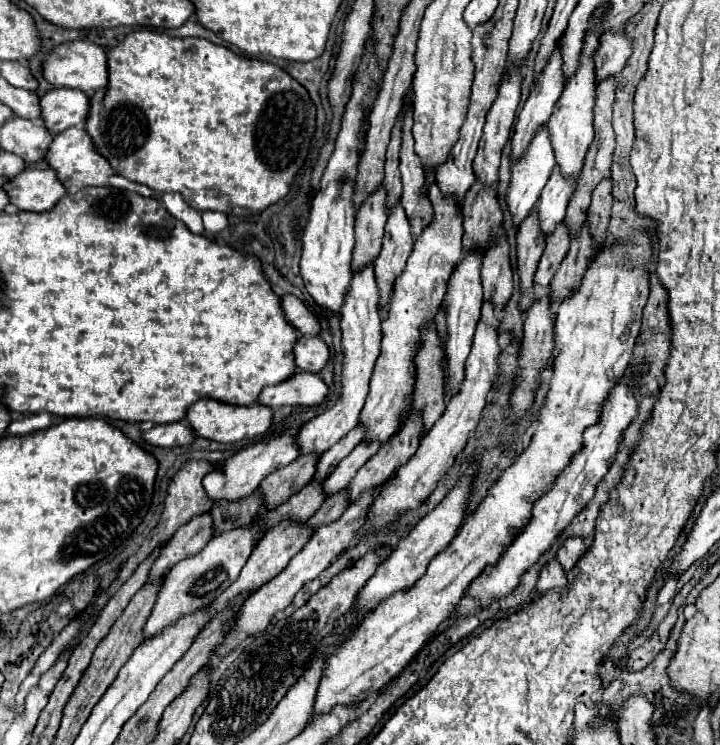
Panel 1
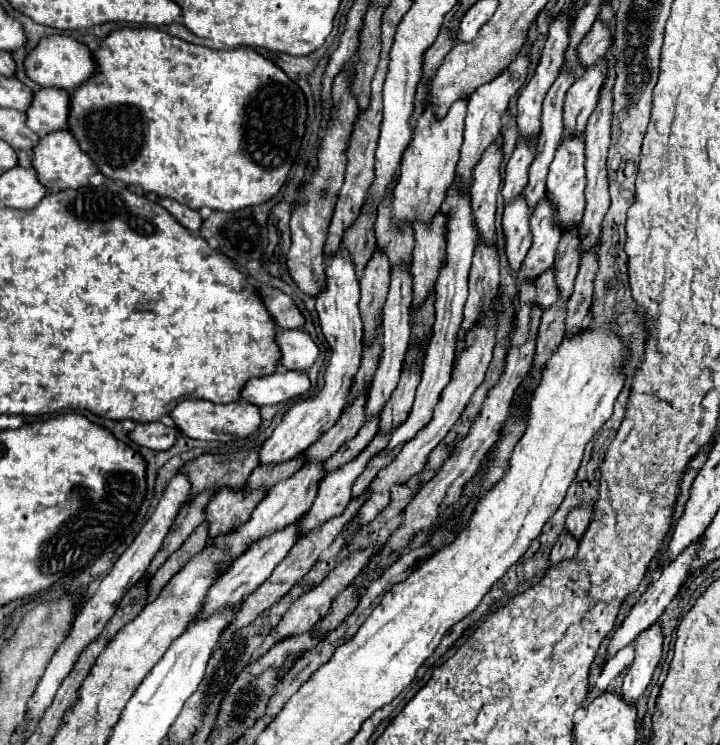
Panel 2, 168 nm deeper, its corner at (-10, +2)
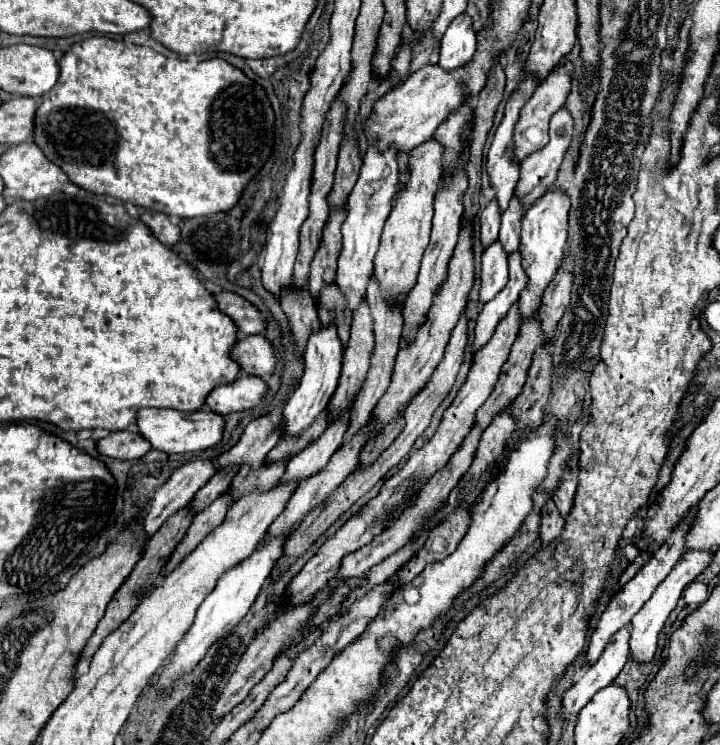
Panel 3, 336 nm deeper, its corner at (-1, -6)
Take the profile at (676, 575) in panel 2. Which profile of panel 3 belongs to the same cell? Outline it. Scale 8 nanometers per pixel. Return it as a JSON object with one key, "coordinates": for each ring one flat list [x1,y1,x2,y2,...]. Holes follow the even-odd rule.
{"coordinates":[[621,628,613,634,611,642,605,646,601,658,587,668,587,672,565,692,563,696,563,718,577,714,591,696,611,684,621,672,629,656,629,628]]}

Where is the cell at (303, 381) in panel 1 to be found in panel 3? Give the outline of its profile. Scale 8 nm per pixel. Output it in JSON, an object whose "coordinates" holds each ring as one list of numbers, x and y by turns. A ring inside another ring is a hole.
{"coordinates":[[239,378,233,384,219,386,215,392,209,394,207,406,219,414,233,414,241,410,251,410,267,396,269,386,263,382,263,378]]}

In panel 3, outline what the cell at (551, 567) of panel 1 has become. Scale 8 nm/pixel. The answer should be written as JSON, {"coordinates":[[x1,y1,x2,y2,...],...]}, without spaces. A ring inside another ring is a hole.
{"coordinates":[[547,502,541,510,541,544,547,546,563,532,565,520,559,516,559,510,553,502]]}

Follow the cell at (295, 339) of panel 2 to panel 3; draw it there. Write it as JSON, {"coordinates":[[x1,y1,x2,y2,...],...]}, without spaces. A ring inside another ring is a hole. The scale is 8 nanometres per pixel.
{"coordinates":[[265,336,239,338,235,352,231,354,241,364,243,374,267,378,277,370,277,352]]}

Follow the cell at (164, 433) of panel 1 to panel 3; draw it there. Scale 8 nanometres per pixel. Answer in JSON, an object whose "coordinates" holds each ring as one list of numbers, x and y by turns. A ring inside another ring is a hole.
{"coordinates":[[121,430,121,432,111,432,111,436,99,440,97,448,103,456,109,456,109,458,137,460,151,450,151,444,143,440,139,432]]}

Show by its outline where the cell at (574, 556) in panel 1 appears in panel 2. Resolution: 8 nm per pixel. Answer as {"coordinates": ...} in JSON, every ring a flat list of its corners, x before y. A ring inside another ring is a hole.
{"coordinates":[[576,506,570,510,568,518,566,518,566,528,572,530,574,538,580,540,580,536,586,532,588,524,592,518,592,508,590,506]]}

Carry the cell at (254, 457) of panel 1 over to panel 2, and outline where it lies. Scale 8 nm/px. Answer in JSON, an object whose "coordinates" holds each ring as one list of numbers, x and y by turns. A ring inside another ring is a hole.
{"coordinates":[[340,248,332,258,326,258,326,288,316,298,320,328,332,352,328,366,324,370,324,386,318,394,286,410,282,422,276,426,276,430,260,450,260,464,286,462,296,454,308,450,308,446,312,446,320,438,320,434,326,432,328,426,332,426,340,418,342,408,346,406,348,390,352,388,352,378,360,368,362,358,362,320,358,300,360,300,360,286,356,280,354,264,350,260,350,254,344,248]]}

